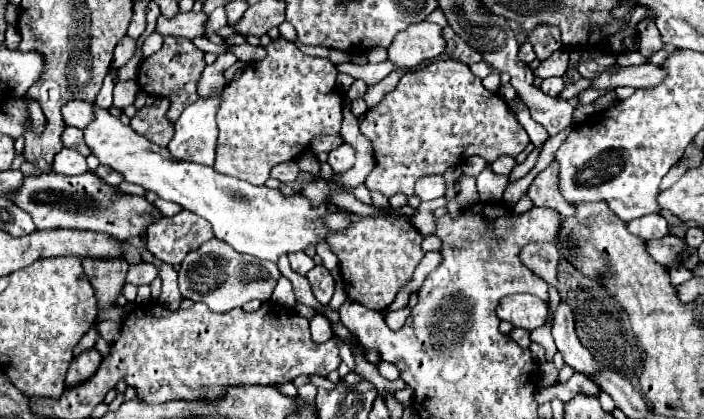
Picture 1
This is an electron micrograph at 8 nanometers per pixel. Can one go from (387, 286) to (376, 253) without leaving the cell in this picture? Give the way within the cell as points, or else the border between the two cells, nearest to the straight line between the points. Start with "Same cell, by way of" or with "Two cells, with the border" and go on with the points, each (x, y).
Same cell, by way of (373, 271)

